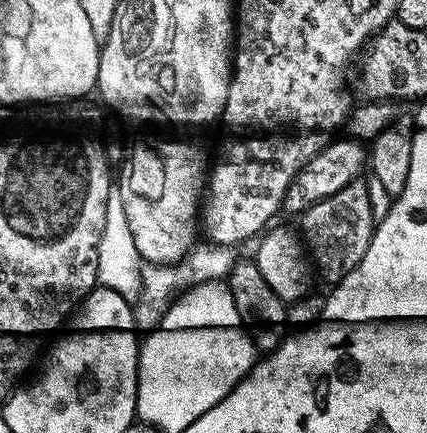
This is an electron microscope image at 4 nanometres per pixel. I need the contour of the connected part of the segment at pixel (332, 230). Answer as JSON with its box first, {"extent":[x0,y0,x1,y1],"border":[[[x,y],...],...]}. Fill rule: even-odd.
{"extent":[299,196,375,283],"border":[[[349,196],[329,197],[325,201],[310,205],[299,217],[299,236],[312,264],[322,269],[321,277],[329,281],[328,283],[341,281],[346,273],[357,269],[363,255],[367,255],[367,247],[373,238],[375,216],[373,217],[372,199]]]}

